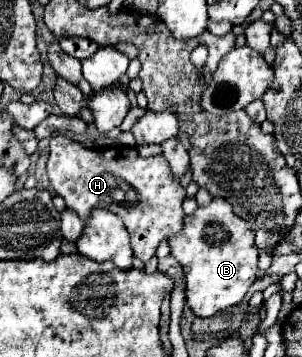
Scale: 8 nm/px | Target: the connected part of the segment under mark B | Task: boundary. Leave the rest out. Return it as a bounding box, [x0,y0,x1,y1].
[170,198,258,318]

